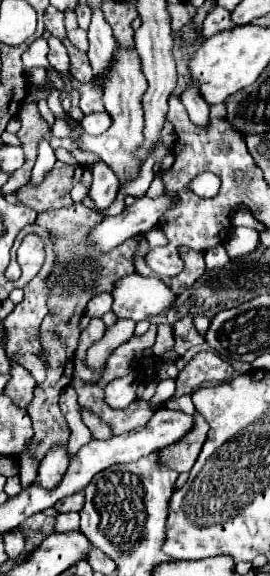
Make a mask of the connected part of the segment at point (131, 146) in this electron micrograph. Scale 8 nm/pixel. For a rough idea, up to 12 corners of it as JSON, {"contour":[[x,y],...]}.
{"contour":[[118,50],[104,80],[112,126],[48,138],[98,154],[120,178],[138,176],[146,80],[136,50]]}

